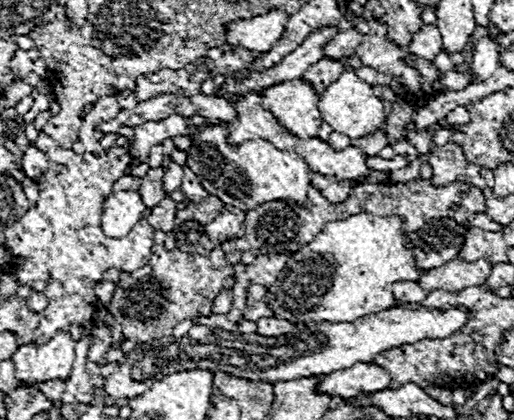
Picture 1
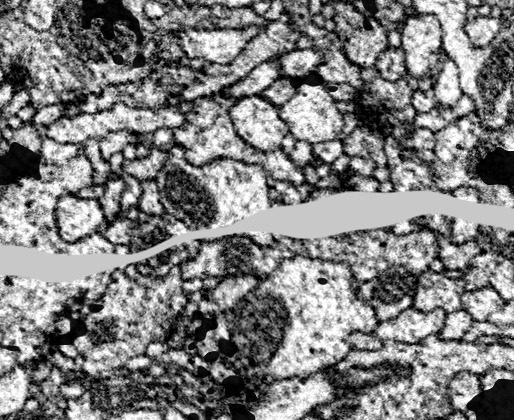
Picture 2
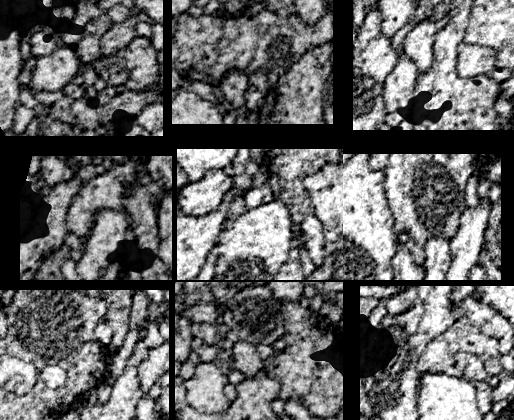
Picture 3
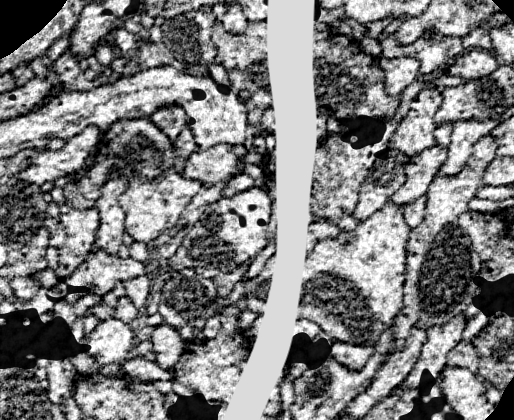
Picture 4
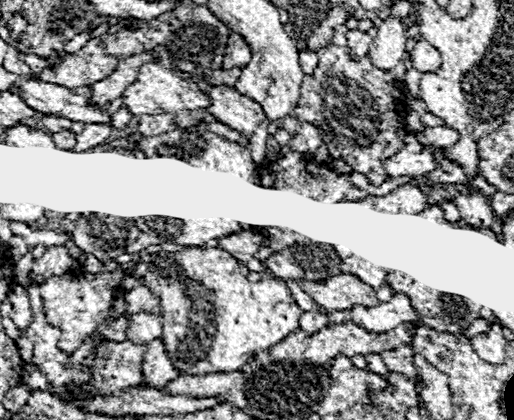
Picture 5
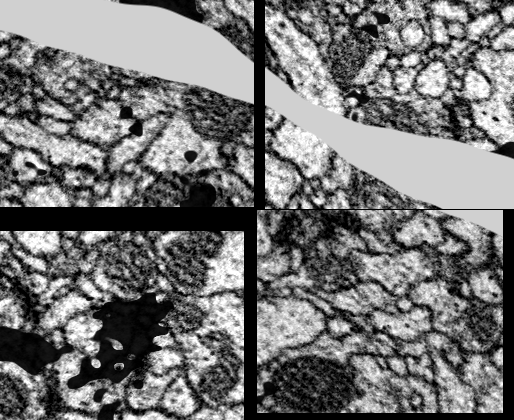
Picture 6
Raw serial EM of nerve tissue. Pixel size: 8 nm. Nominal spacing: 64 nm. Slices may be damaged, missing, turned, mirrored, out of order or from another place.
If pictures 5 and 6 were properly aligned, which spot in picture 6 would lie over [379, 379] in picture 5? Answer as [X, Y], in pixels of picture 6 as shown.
[404, 386]

